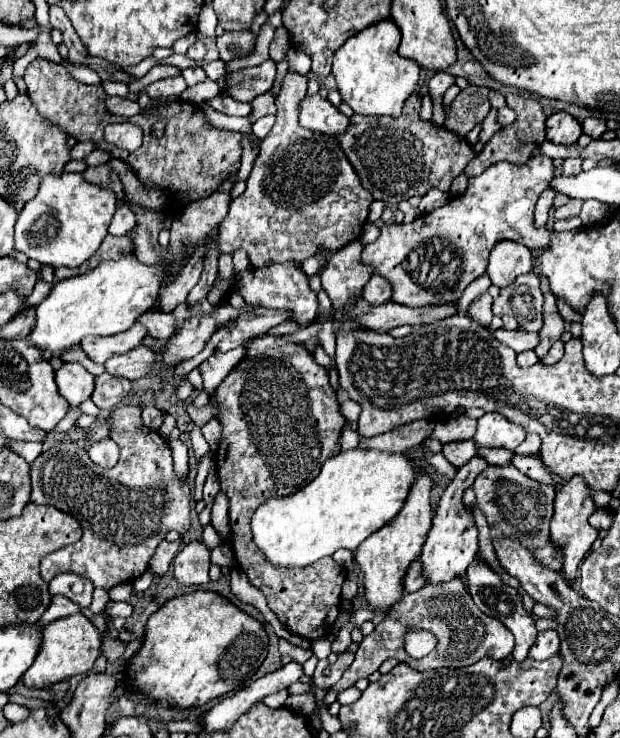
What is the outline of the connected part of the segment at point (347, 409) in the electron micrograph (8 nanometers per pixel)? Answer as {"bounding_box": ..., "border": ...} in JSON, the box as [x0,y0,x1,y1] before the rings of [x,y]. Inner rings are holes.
{"bounding_box":[340,399,362,423],"border":[[[344,399],[344,401],[340,403],[340,411],[342,411],[342,415],[346,417],[346,421],[348,421],[348,423],[356,421],[356,419],[360,417],[360,413],[362,413],[360,405],[358,405],[358,403],[354,403],[354,401],[350,401],[350,399]]]}

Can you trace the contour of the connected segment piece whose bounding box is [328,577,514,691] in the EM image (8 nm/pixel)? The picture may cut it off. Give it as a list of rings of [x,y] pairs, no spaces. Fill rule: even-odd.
[[[456,577],[446,585],[424,585],[420,591],[406,593],[398,603],[394,603],[390,613],[386,613],[386,617],[376,625],[376,629],[362,639],[356,651],[356,659],[344,671],[342,679],[328,689],[342,691],[346,687],[352,687],[360,677],[370,677],[374,671],[378,671],[378,667],[390,657],[408,663],[416,671],[430,671],[440,667],[466,667],[480,661],[482,657],[502,659],[508,657],[512,649],[514,635],[498,619],[484,615],[472,601],[466,589],[466,581],[462,577]],[[412,629],[430,631],[438,639],[434,651],[422,659],[410,659],[410,655],[404,651],[406,631]]]

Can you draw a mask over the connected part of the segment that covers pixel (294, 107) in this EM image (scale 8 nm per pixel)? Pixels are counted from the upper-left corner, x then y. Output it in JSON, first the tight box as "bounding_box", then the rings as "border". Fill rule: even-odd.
{"bounding_box":[216,71,374,267],"border":[[[288,71],[288,75],[284,77],[282,91],[276,99],[276,109],[278,109],[276,123],[270,135],[260,145],[254,169],[246,181],[248,187],[240,197],[232,199],[226,219],[218,225],[218,235],[216,235],[218,251],[234,253],[236,249],[244,249],[254,267],[286,263],[286,261],[302,263],[304,259],[312,257],[320,245],[328,249],[330,247],[338,249],[358,239],[368,219],[370,203],[374,201],[370,193],[362,189],[360,177],[354,173],[350,161],[346,159],[340,141],[336,137],[324,137],[322,133],[314,133],[300,127],[296,111],[300,111],[300,101],[306,97],[306,83],[308,79],[304,75],[296,75],[292,71]]]}

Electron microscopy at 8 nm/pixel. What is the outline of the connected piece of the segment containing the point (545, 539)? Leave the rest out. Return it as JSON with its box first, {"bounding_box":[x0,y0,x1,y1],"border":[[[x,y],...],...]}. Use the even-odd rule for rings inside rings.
{"bounding_box":[474,467,556,551],"border":[[[486,467],[474,481],[476,509],[486,515],[490,529],[514,537],[522,547],[534,551],[550,543],[550,521],[554,515],[556,489],[522,475],[516,467]]]}

